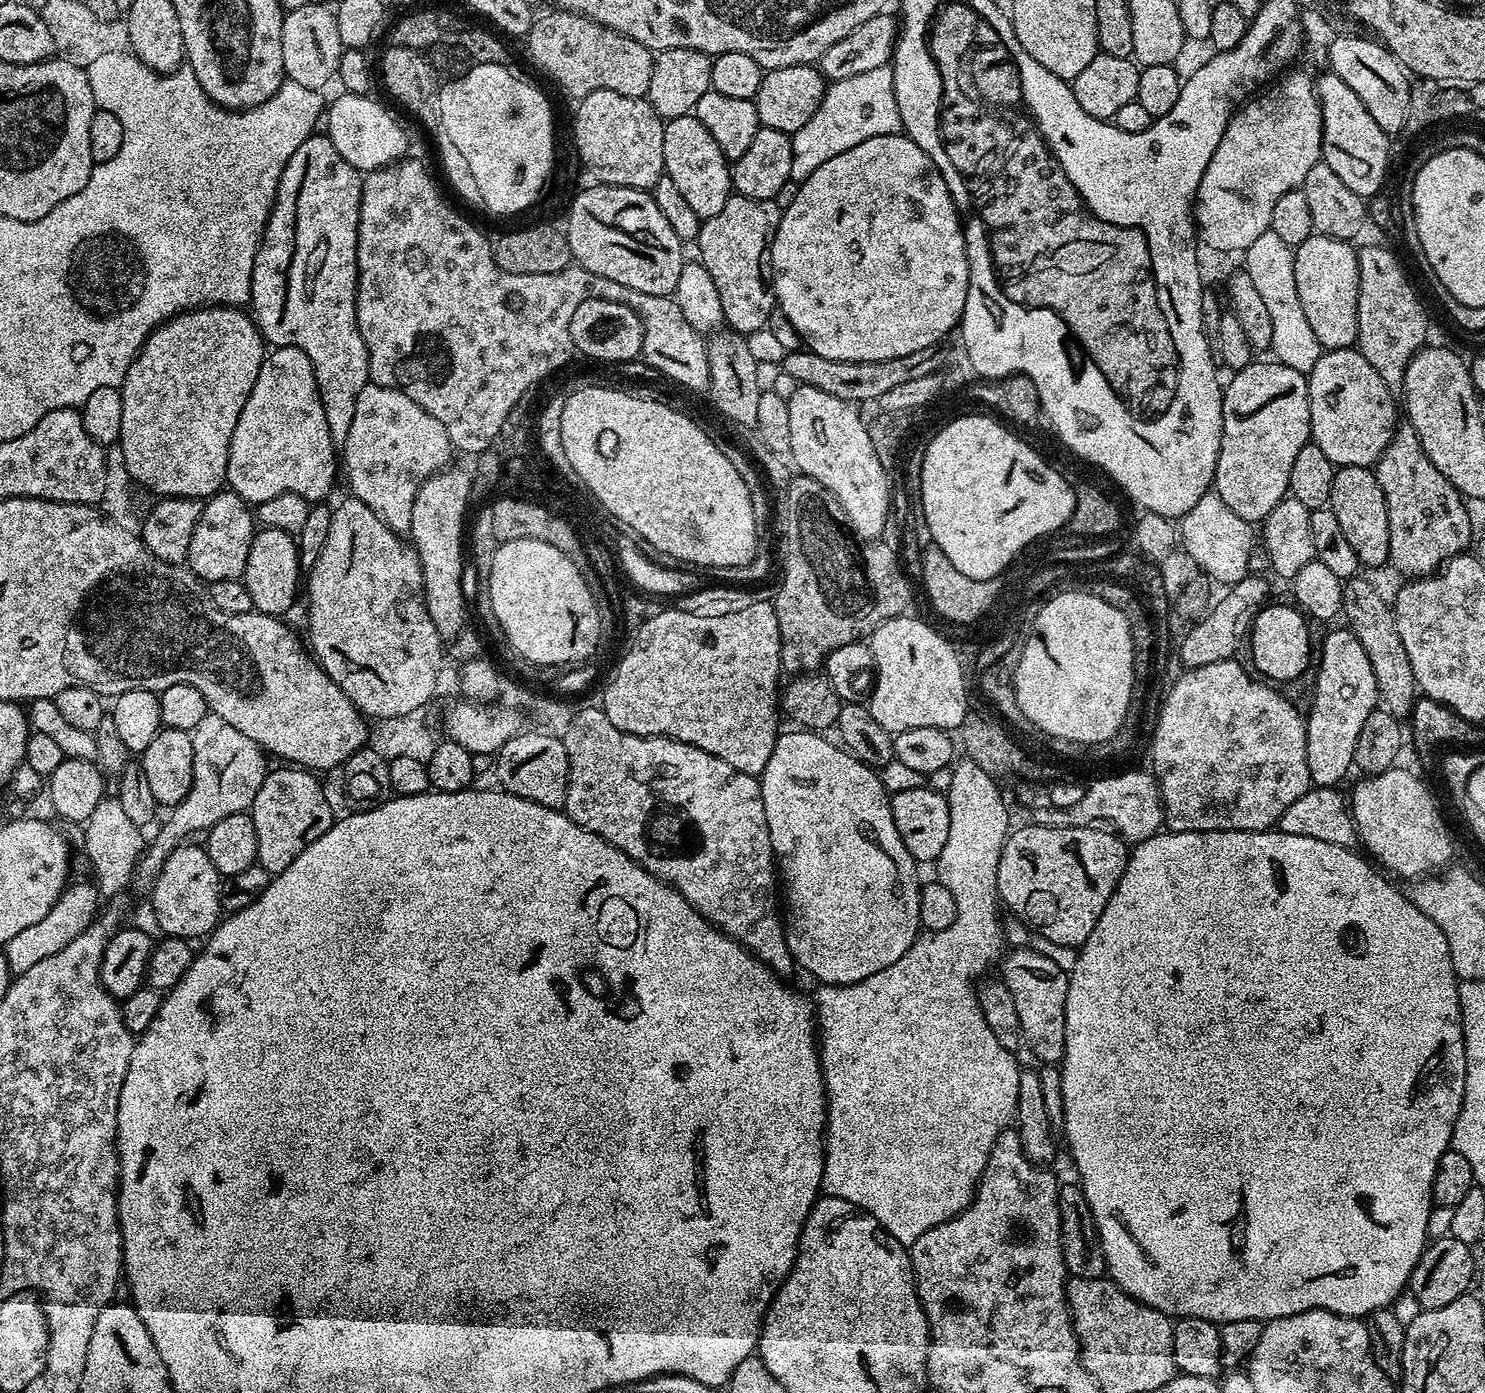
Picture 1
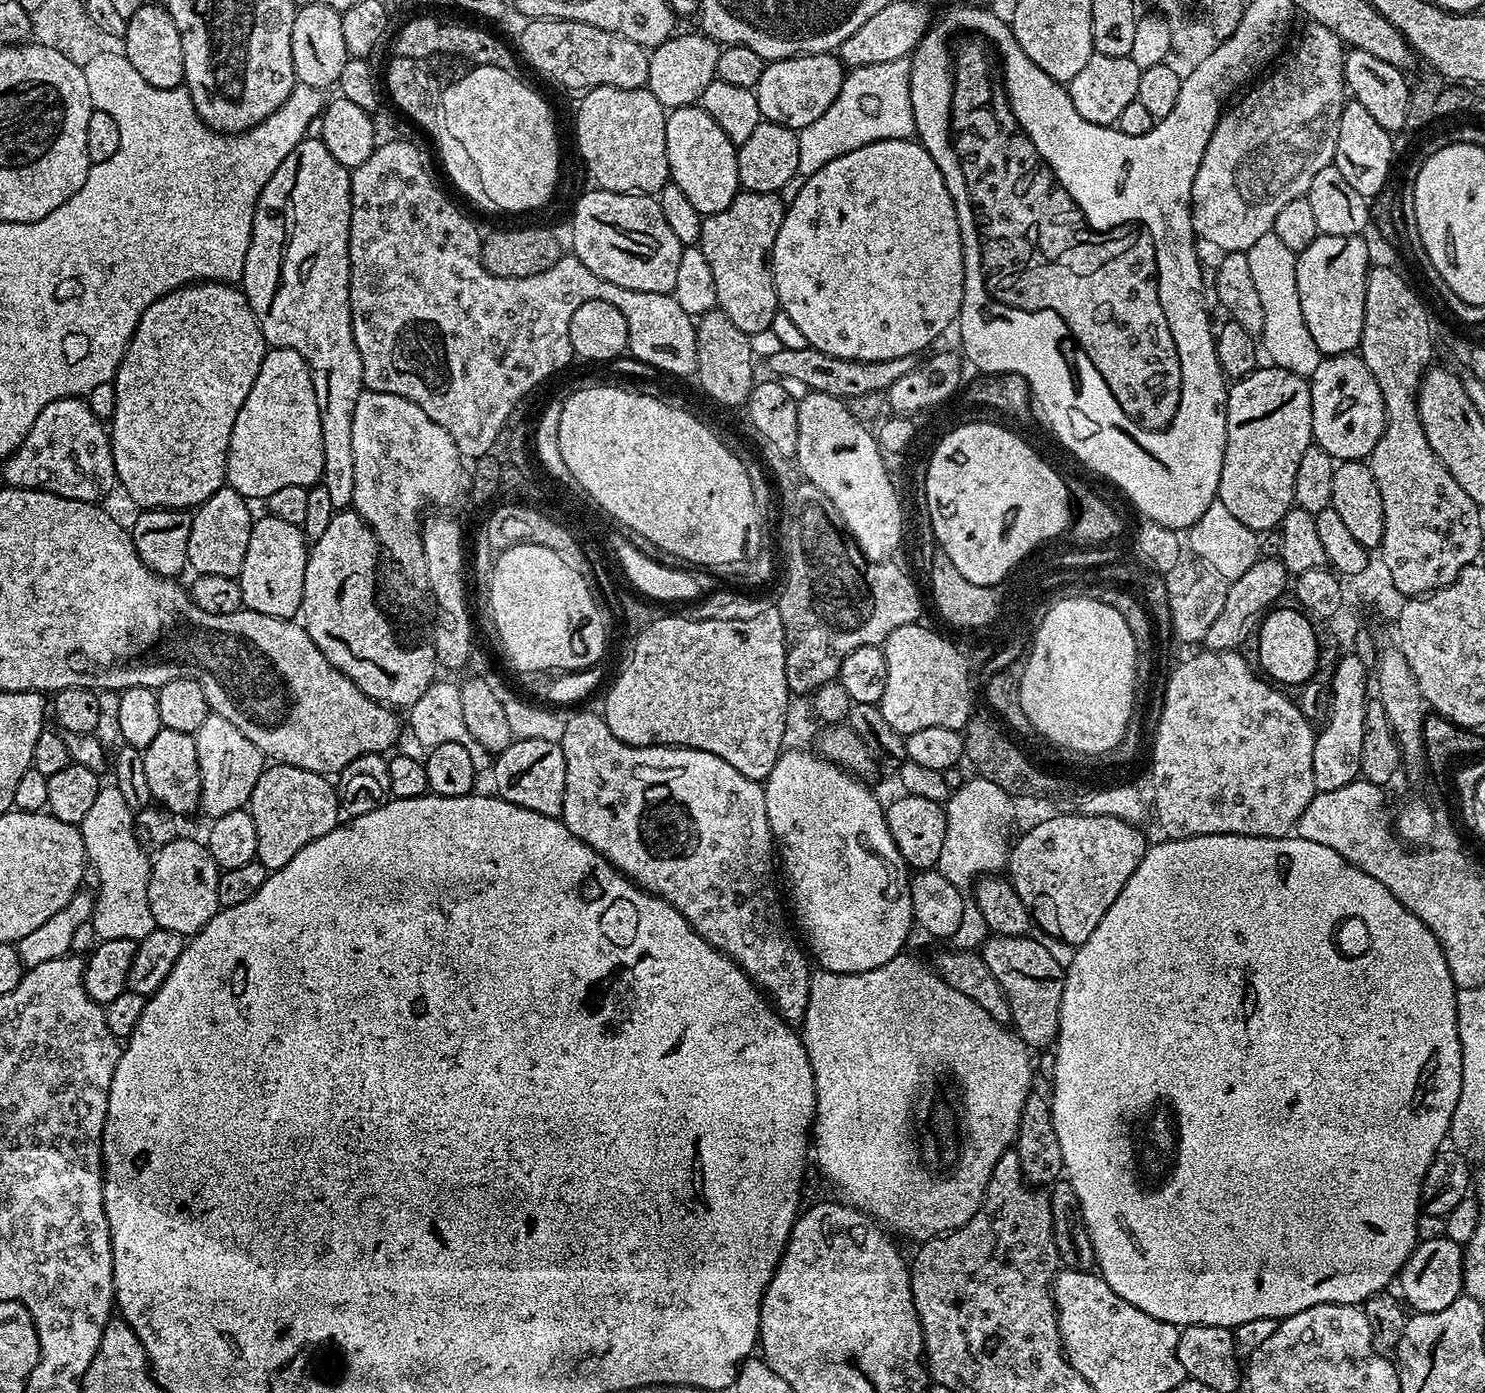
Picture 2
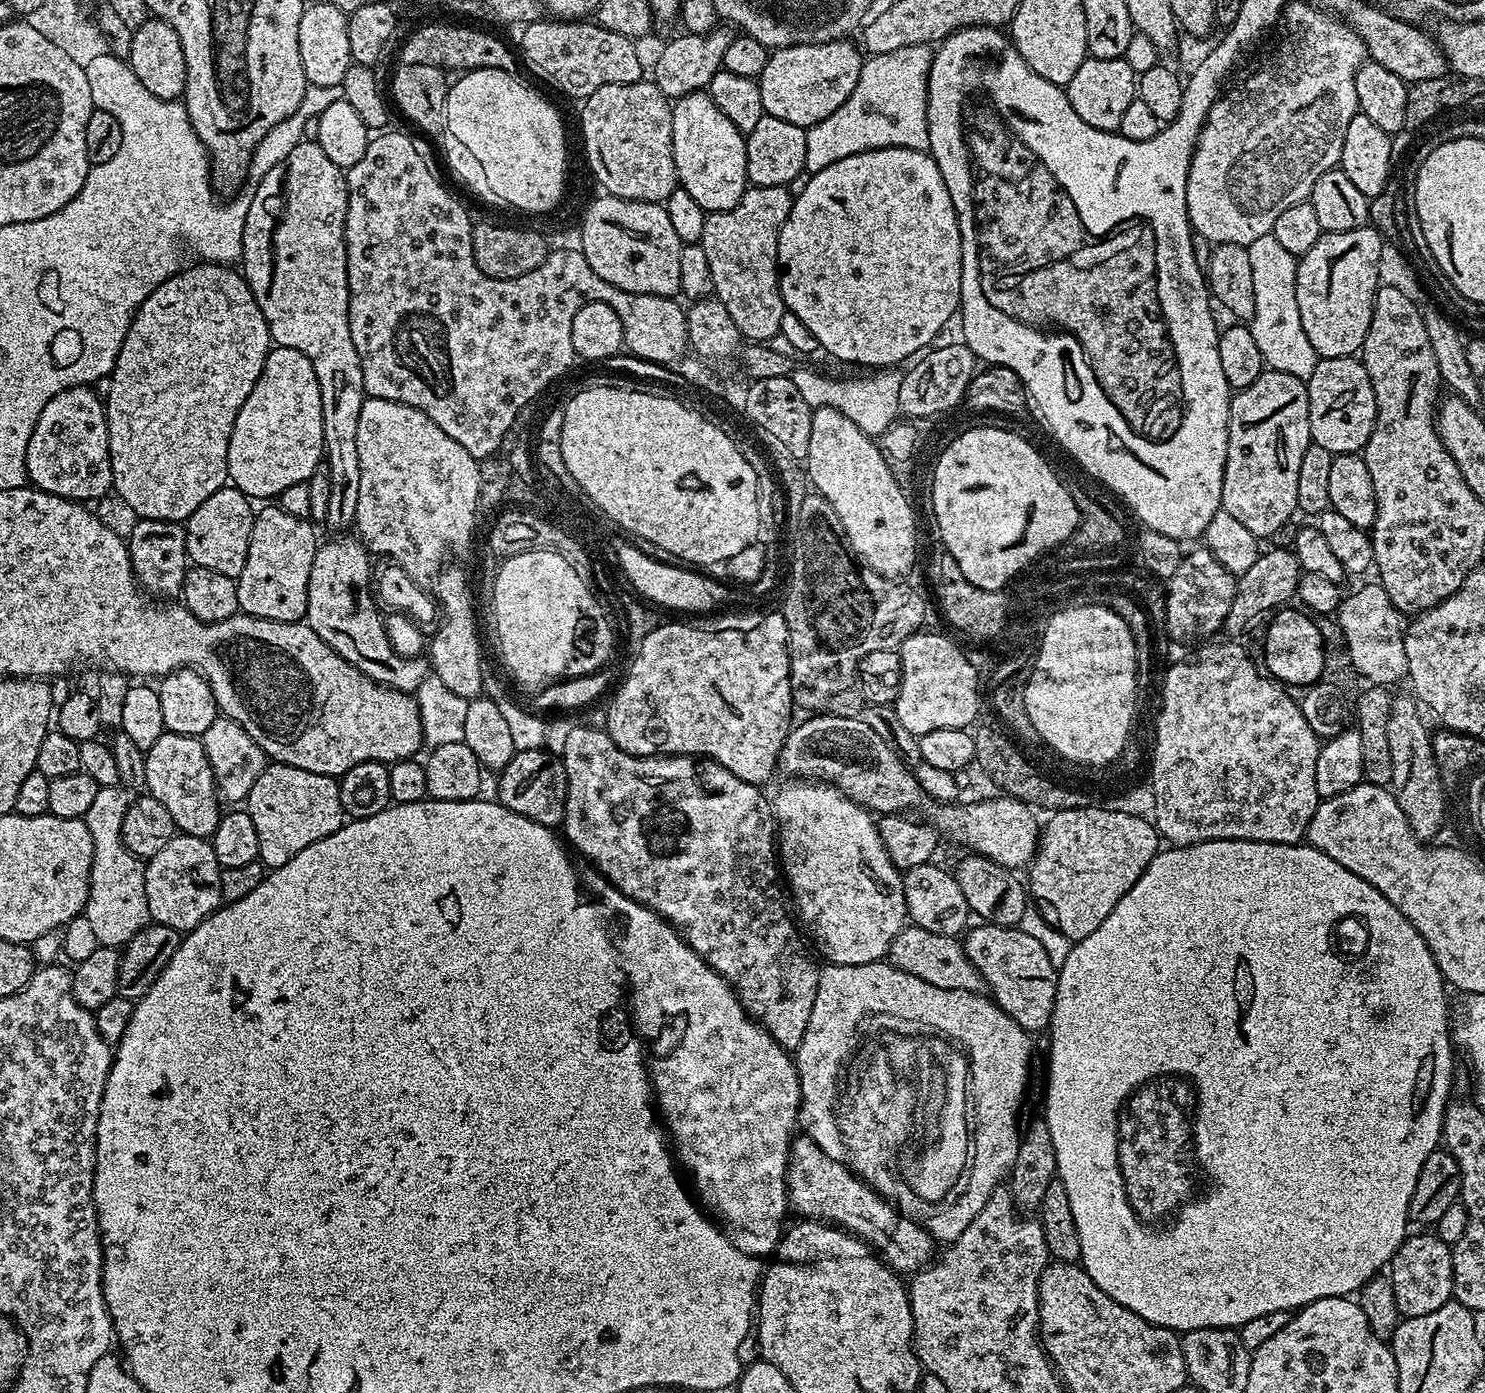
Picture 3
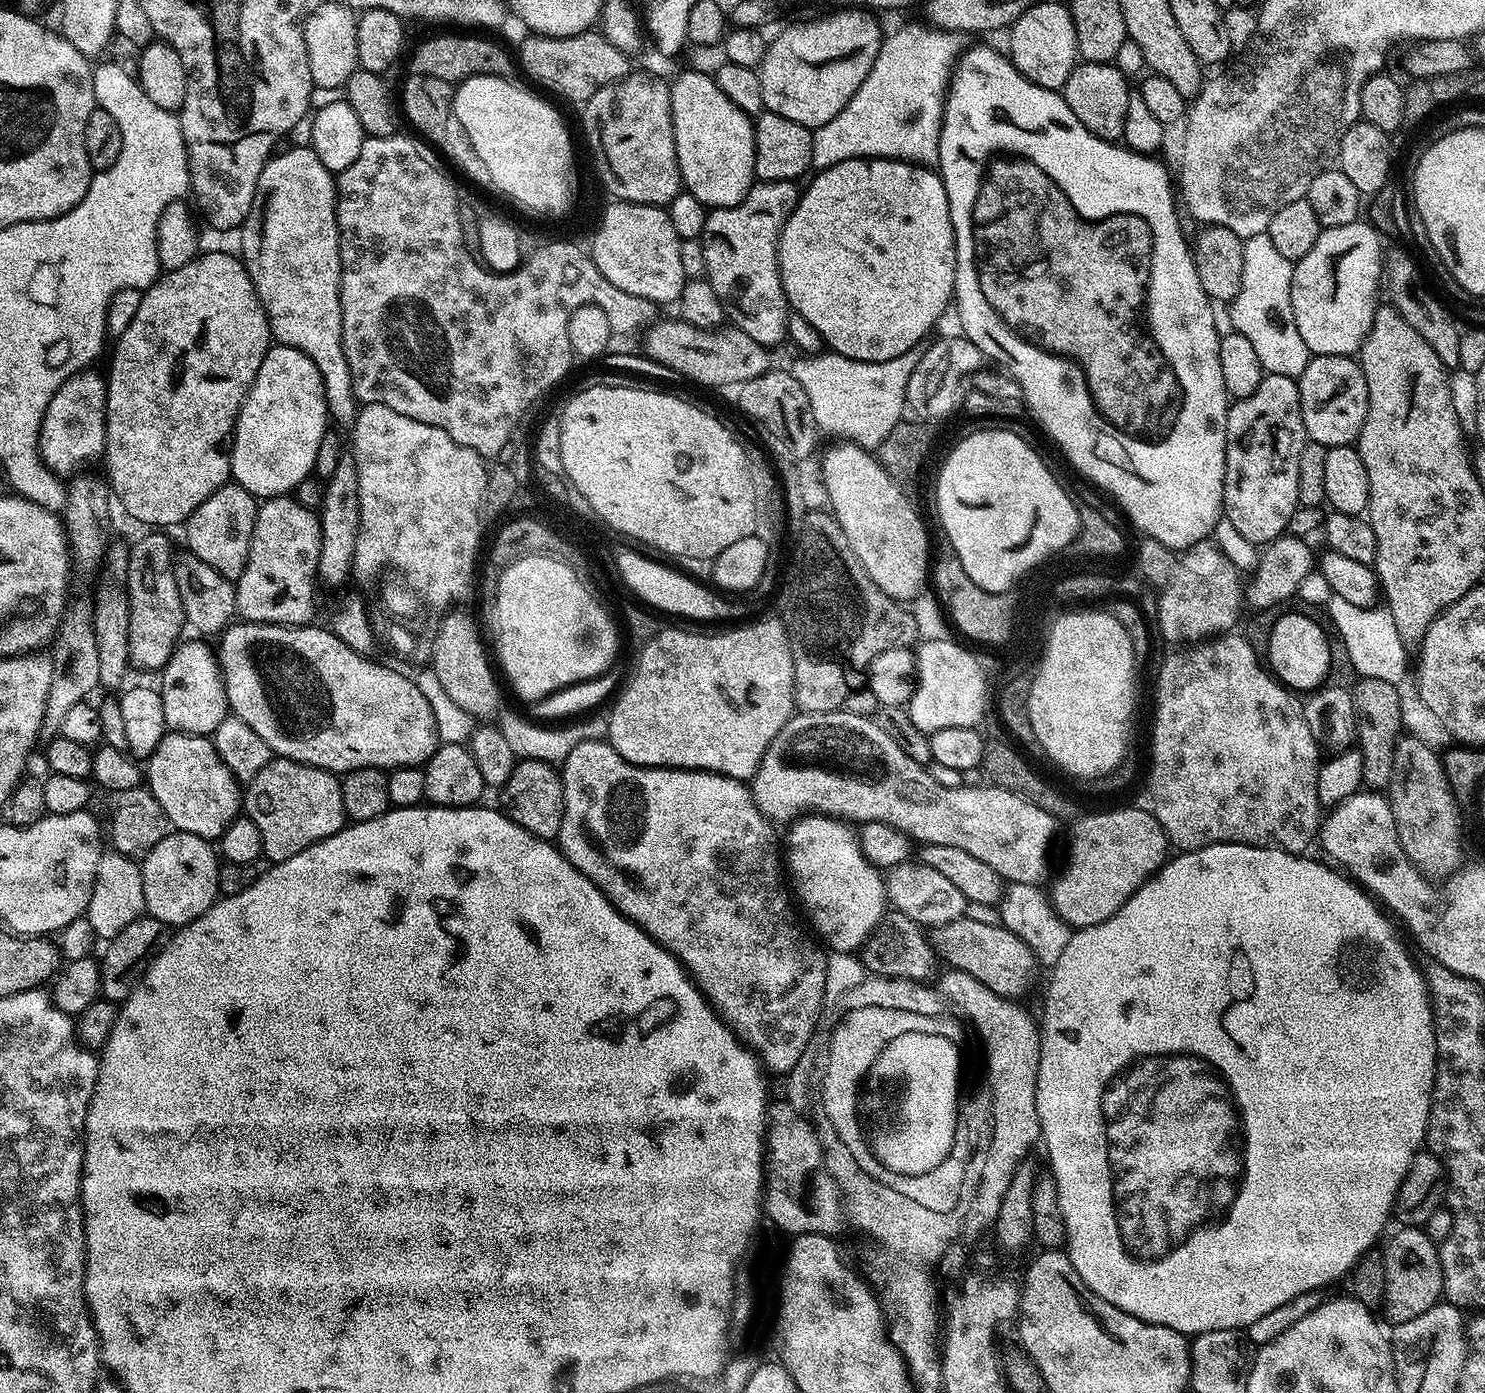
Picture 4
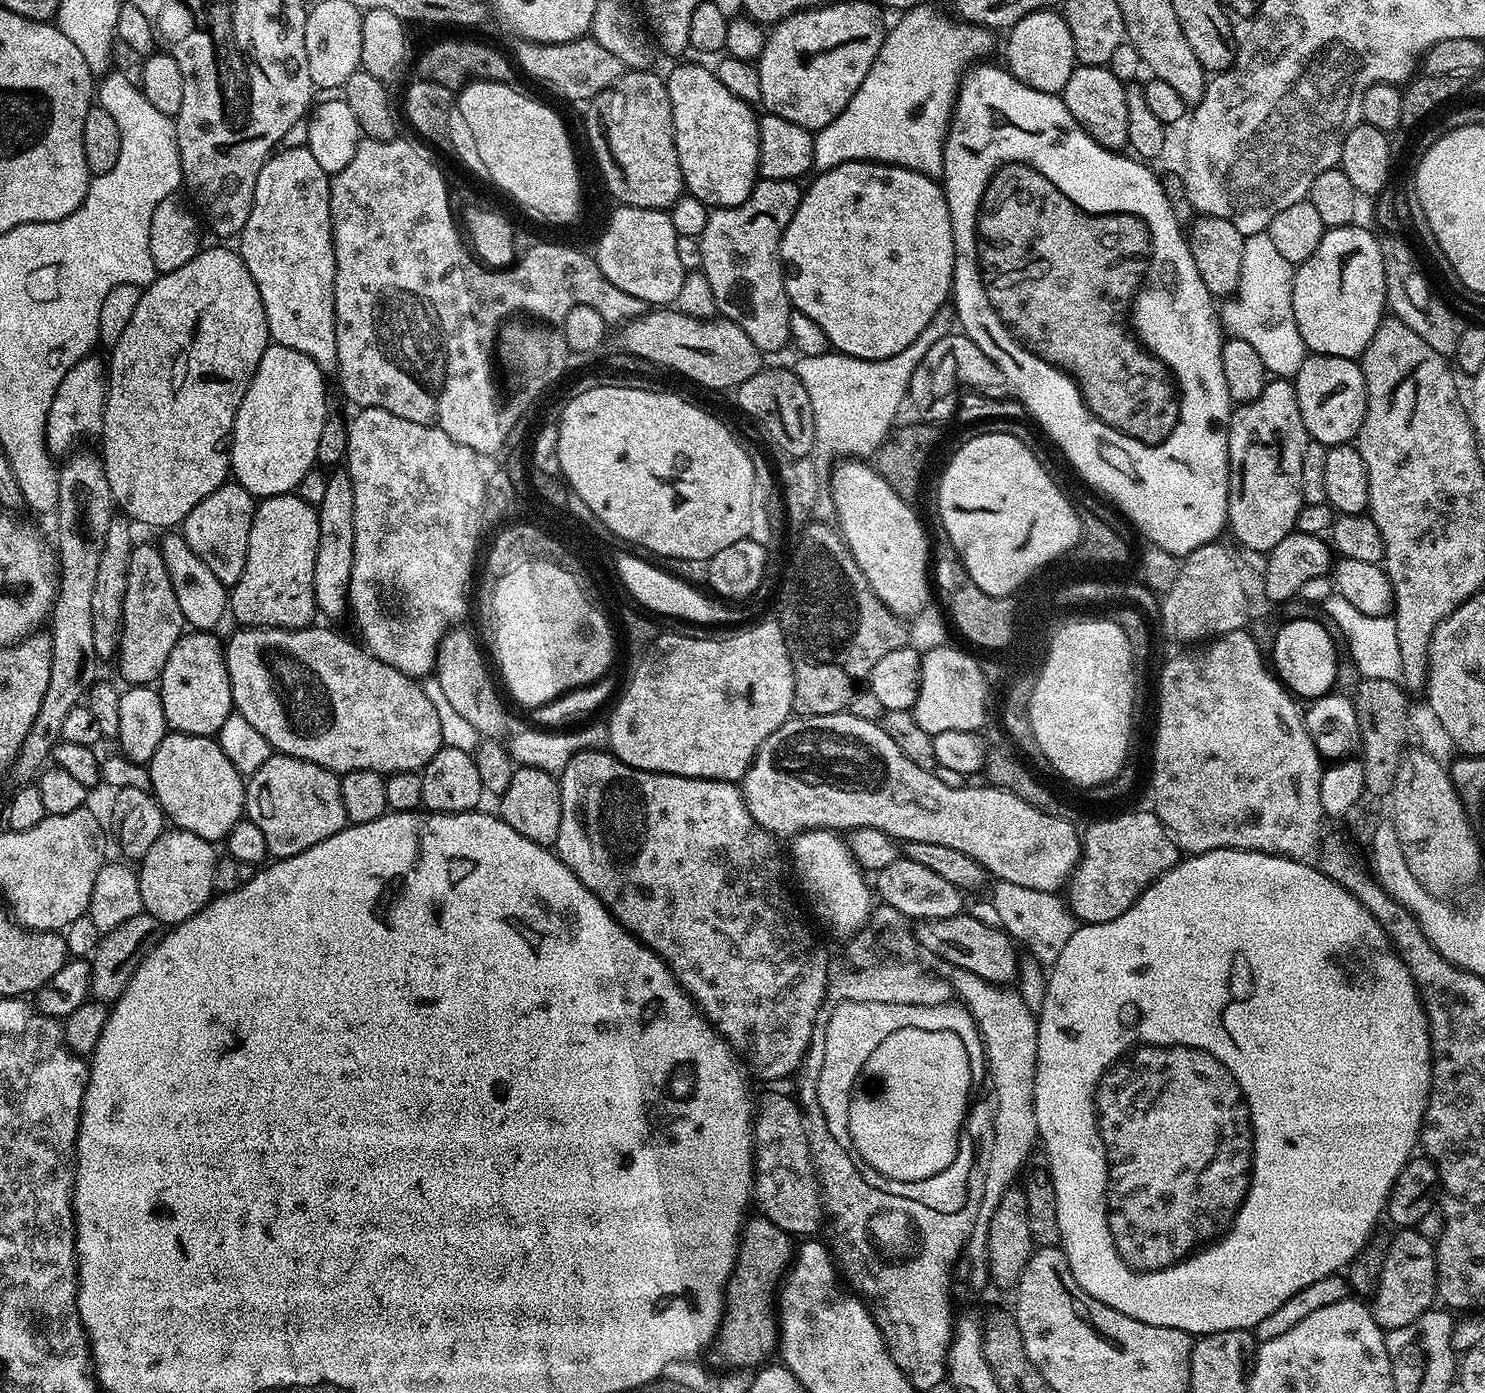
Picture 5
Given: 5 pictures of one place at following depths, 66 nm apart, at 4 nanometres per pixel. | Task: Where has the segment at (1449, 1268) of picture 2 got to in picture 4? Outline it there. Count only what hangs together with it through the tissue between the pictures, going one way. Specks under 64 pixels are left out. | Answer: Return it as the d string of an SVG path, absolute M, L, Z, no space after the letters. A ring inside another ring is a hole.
M1400 1226L1397 1229L1392 1237L1387 1237L1388 1245L1386 1240L1384 1252L1382 1251L1386 1274L1382 1312L1392 1319L1393 1325L1410 1322L1410 1318L1426 1314L1426 1310L1441 1303L1444 1296L1444 1275L1438 1244L1428 1237L1423 1227Z

